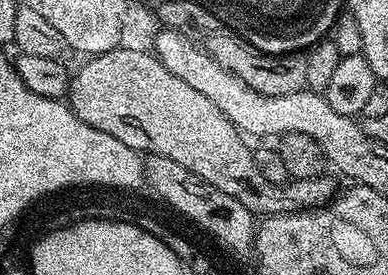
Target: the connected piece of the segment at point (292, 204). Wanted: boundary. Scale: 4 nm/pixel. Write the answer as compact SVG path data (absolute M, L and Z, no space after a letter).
M116 48L112 52L104 52L87 58L78 72L73 72L68 88L68 106L92 129L100 129L100 133L108 133L116 137L116 141L124 141L132 150L145 153L147 156L159 155L168 157L168 161L176 161L176 165L184 165L184 169L192 172L197 179L208 185L216 185L220 193L228 193L228 197L236 197L244 209L248 209L255 217L271 215L291 215L294 211L312 211L327 206L336 194L334 183L329 174L311 179L291 179L289 183L272 185L264 173L254 166L254 151L245 143L243 132L230 122L223 111L216 109L204 93L196 93L188 81L180 81L176 73L172 73L149 50L140 51L132 48Z

